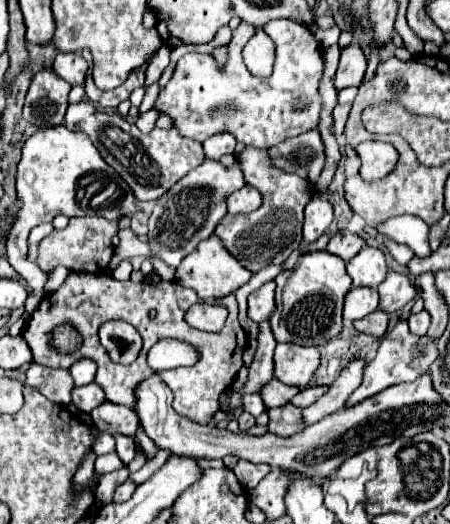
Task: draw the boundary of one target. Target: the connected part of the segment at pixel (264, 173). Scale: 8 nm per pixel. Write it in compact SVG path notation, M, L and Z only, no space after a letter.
M245 147L237 155L237 161L241 165L241 171L245 173L245 179L249 179L249 183L255 185L263 195L263 205L247 215L225 215L215 229L215 235L221 237L225 249L229 249L229 253L239 259L245 269L255 273L259 269L265 269L267 265L283 263L299 247L303 209L313 197L313 185L305 183L305 179L301 179L299 175L289 175L285 171L279 171L279 167L273 167L265 149Z

